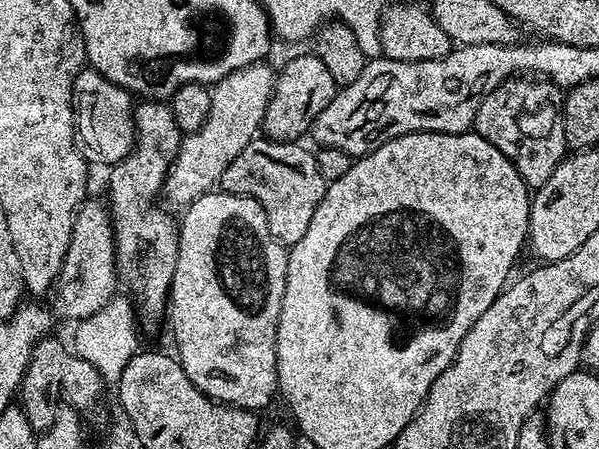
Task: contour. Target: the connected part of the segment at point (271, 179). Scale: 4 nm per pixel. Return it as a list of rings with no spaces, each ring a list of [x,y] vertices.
[[[255,139],[240,151],[240,155],[236,155],[236,159],[232,159],[232,163],[228,163],[228,167],[224,167],[220,189],[224,193],[256,199],[256,203],[264,207],[272,235],[276,235],[281,245],[289,247],[304,239],[304,231],[308,231],[308,223],[312,223],[312,215],[316,215],[316,207],[320,207],[320,199],[324,199],[327,184],[324,175],[320,175],[317,156],[309,153],[302,143]]]

